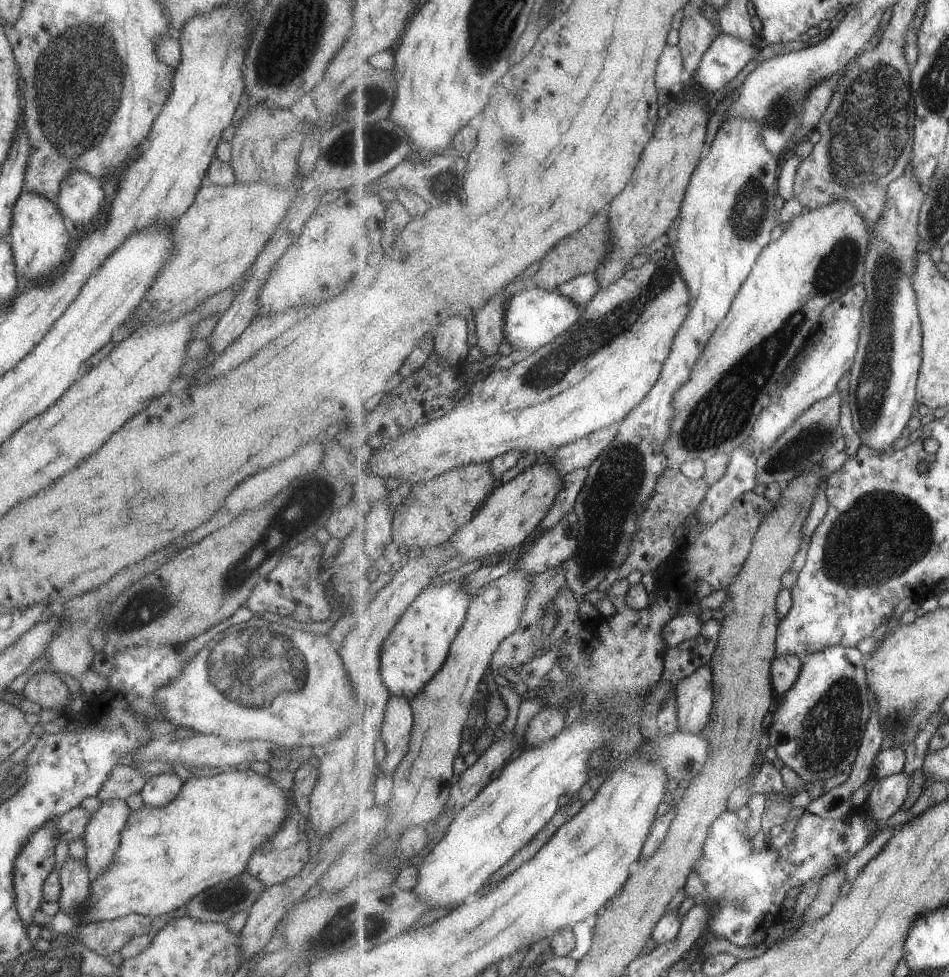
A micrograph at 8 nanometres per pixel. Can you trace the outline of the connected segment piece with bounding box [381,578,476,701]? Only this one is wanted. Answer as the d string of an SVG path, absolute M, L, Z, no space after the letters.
M459 578L458 580L451 580L449 583L437 583L435 586L429 586L423 590L391 630L391 634L385 640L381 651L381 676L392 696L405 696L412 701L446 664L447 657L450 656L451 645L454 644L455 637L463 628L470 604L476 597L471 596L469 598L465 588L461 588L463 586L461 582L463 580Z

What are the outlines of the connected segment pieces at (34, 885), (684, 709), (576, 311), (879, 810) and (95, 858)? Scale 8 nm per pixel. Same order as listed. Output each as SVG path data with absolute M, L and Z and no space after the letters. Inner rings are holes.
M51 816L49 820L45 818L45 824L41 824L23 844L21 852L13 858L13 892L15 892L15 906L21 922L34 924L33 912L39 908L41 900L44 900L42 894L43 882L49 876L49 872L54 869L55 858L54 848L58 841L57 824L59 816Z
M711 664L697 668L676 687L677 720L681 728L701 734L715 706L714 672Z
M535 286L531 290L517 292L505 306L505 340L513 349L527 350L534 353L542 346L553 342L563 332L567 332L581 318L583 306L579 306L569 296L559 290L543 290Z
M900 772L884 779L877 779L876 785L865 800L864 809L869 808L871 818L889 820L901 810L909 794L910 775Z
M115 798L101 801L100 806L89 814L87 826L82 833L84 861L89 877L103 874L111 864L129 813L125 801Z

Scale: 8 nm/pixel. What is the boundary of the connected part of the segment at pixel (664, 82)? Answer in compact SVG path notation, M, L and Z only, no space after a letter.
M679 43L673 46L667 46L667 50L663 52L663 58L659 58L659 66L657 66L657 88L659 90L667 90L671 94L681 90L682 74L685 70L685 60L683 60L683 52Z

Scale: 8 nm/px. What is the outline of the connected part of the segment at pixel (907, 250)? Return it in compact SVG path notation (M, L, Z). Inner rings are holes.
M913 158L909 160L905 174L897 181L891 182L883 216L873 232L875 238L873 244L870 244L864 276L867 287L867 302L863 306L864 326L861 330L857 358L850 372L849 393L853 428L860 435L861 443L875 448L877 452L898 448L901 434L913 416L913 408L918 404L916 394L923 364L923 324L919 312L919 298L913 288L913 274L915 256L921 254L916 248L918 240L921 240L917 226L928 191L924 189L921 180L915 178L911 162Z

